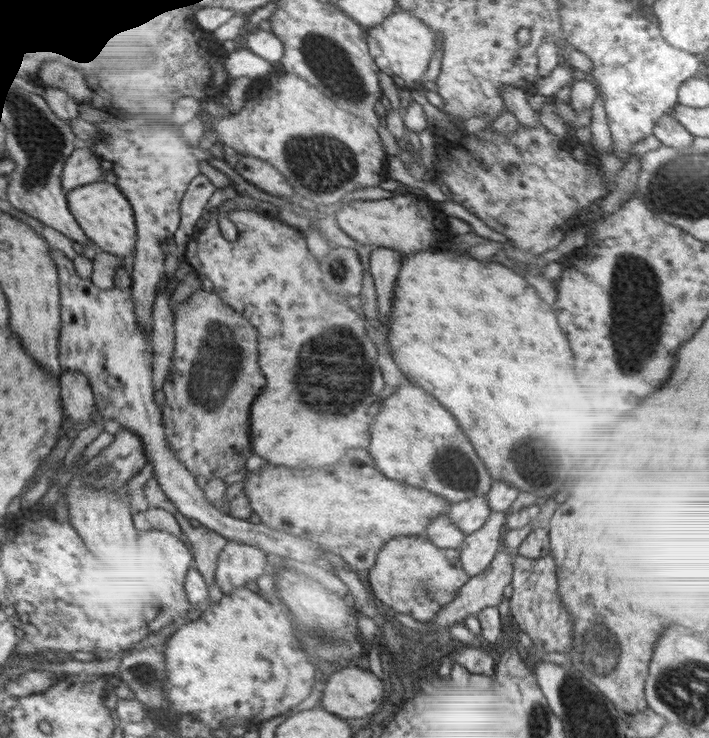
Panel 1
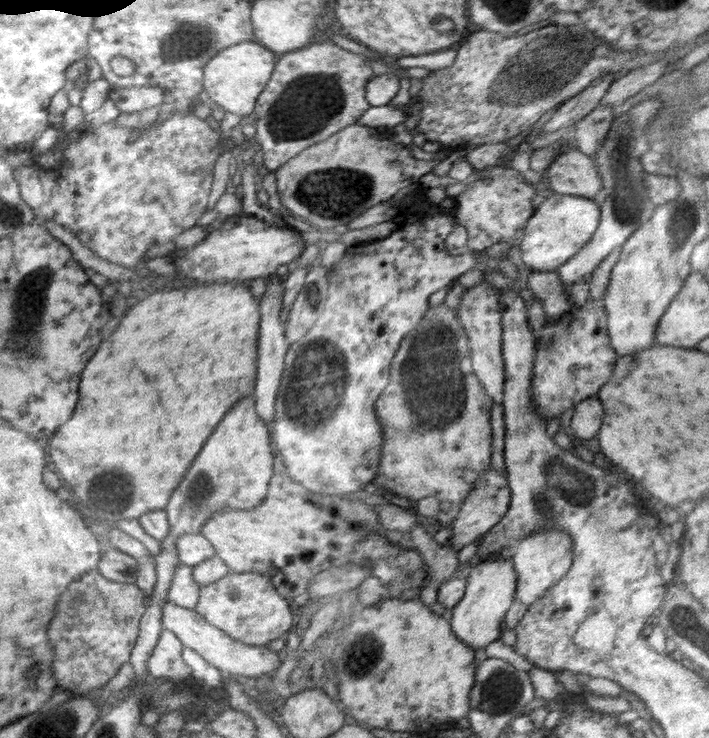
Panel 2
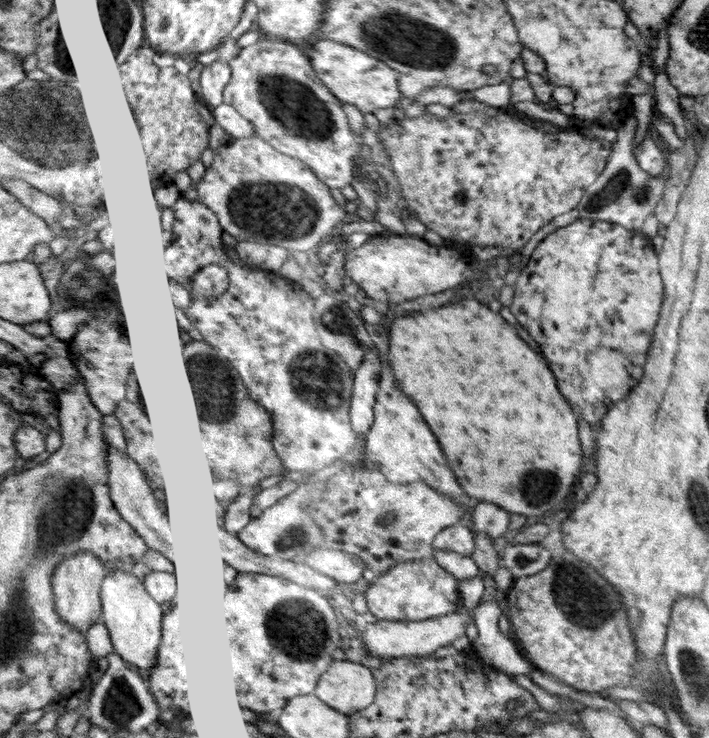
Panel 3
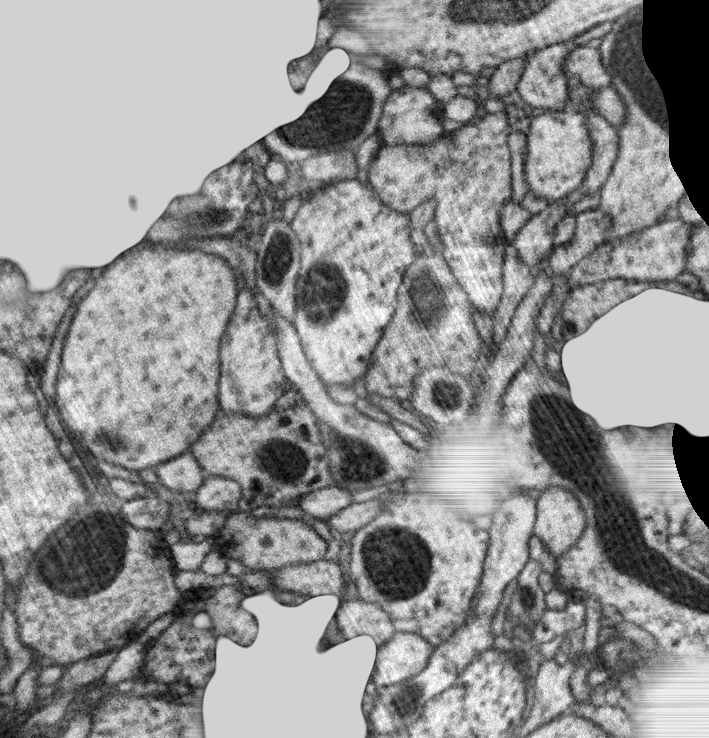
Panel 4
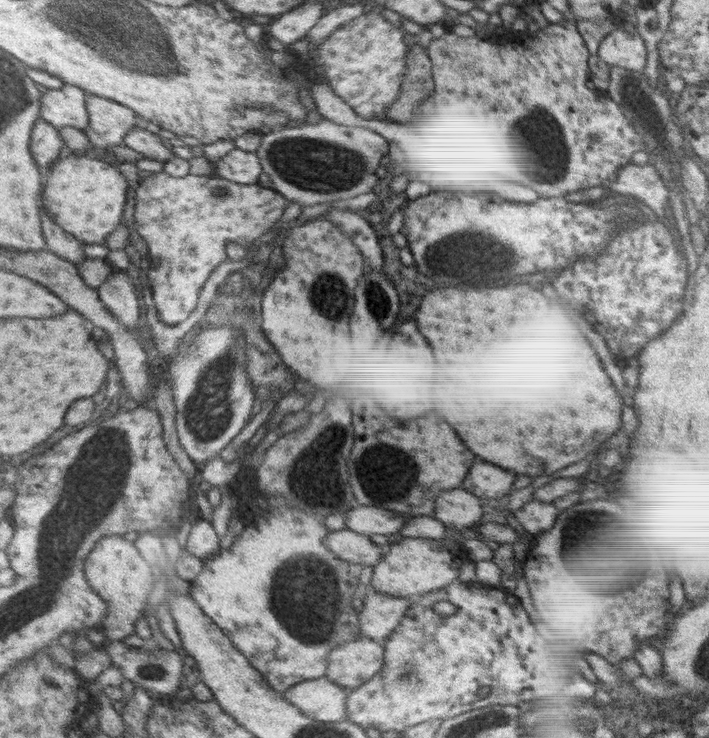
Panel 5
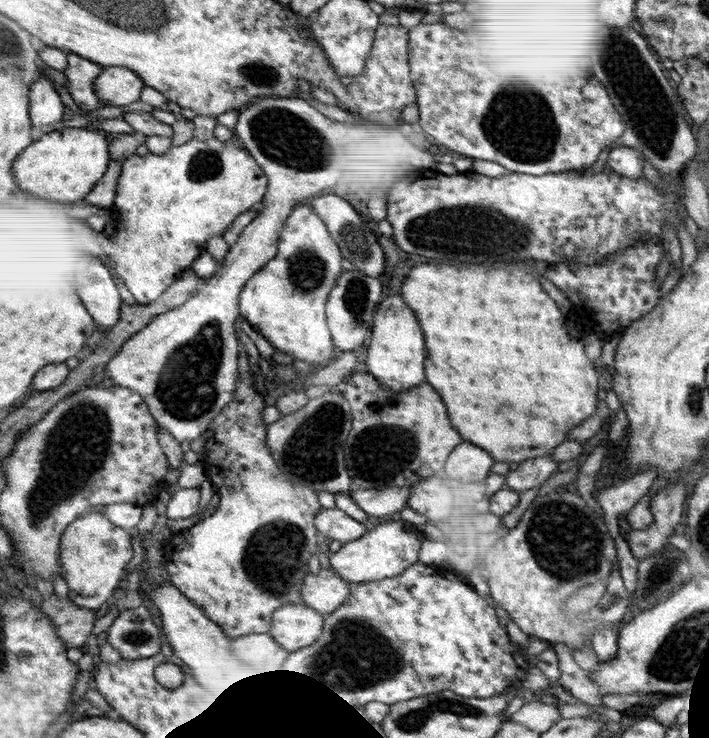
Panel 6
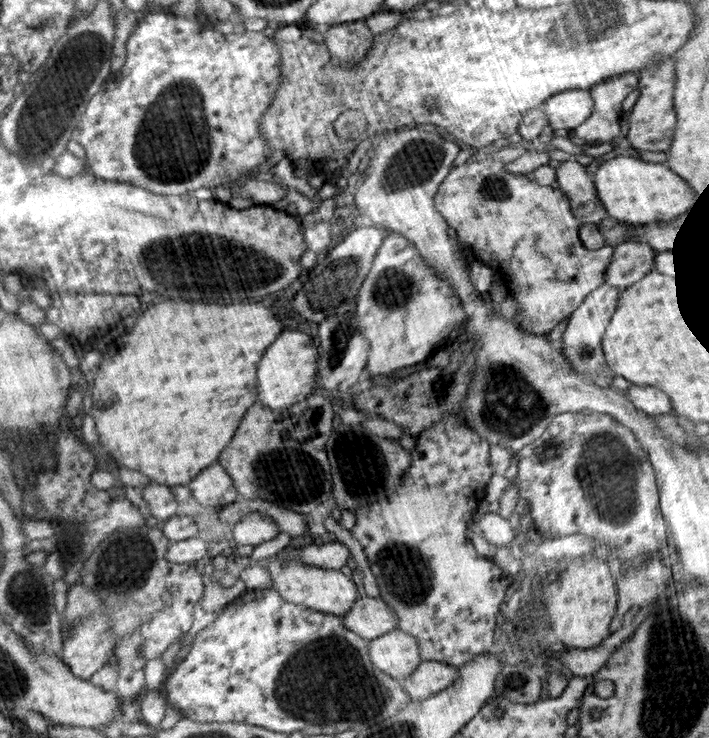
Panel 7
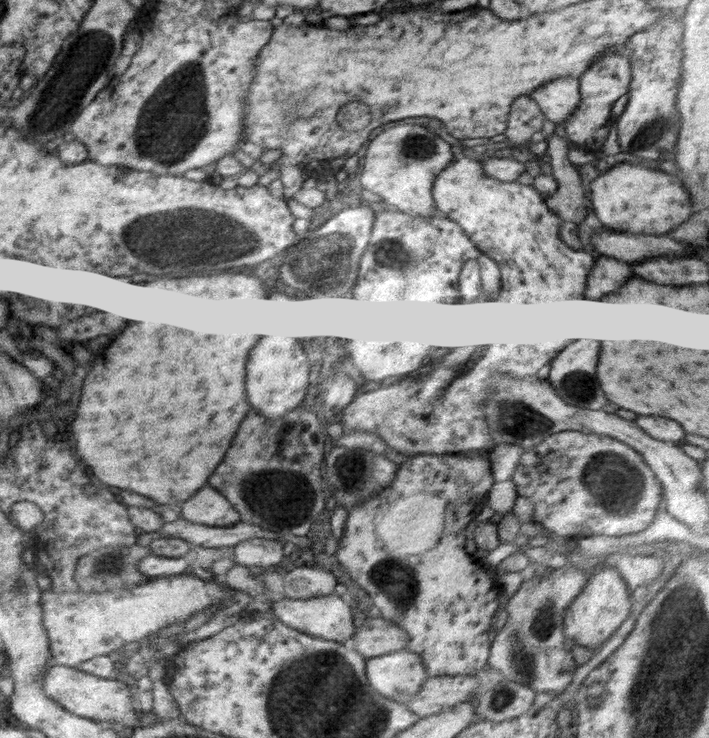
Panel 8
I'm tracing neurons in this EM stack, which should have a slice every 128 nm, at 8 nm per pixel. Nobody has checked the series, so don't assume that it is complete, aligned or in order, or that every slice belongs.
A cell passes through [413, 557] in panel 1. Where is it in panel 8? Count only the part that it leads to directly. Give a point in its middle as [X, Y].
[329, 617]

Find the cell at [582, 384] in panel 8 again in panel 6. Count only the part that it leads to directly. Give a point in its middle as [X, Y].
[92, 281]

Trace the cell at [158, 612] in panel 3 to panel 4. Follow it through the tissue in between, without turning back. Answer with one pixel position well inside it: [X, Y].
[398, 706]

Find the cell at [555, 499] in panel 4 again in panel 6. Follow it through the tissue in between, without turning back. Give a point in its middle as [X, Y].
[93, 552]

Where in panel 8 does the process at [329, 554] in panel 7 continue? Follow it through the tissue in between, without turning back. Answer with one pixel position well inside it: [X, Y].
[304, 582]

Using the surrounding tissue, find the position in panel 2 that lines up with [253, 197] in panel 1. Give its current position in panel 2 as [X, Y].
[397, 219]

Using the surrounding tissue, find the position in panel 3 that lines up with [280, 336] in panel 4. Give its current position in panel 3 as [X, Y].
[364, 403]

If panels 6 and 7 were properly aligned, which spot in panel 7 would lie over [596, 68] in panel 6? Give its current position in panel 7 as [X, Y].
[97, 76]

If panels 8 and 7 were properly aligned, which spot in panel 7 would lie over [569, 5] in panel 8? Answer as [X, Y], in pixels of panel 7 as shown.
[570, 7]

